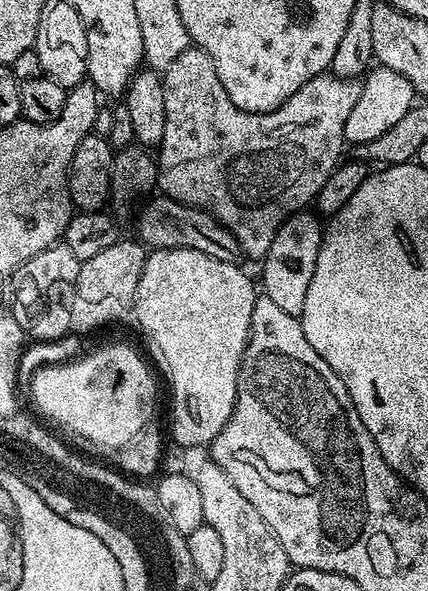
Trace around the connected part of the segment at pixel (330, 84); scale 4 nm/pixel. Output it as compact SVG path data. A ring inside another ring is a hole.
M190 45L177 57L173 63L162 72L164 81L164 92L166 93L166 133L162 137L158 148L158 170L156 173L156 182L159 190L163 194L173 198L174 201L185 203L188 206L197 207L210 214L222 226L229 230L238 241L241 252L245 256L256 261L262 261L274 242L274 237L278 229L290 216L295 215L297 211L305 210L315 200L316 194L326 185L326 177L341 162L340 150L346 147L344 142L344 130L346 129L346 117L350 117L350 112L354 110L355 103L358 102L358 93L360 92L360 83L355 78L341 79L338 75L325 73L306 81L294 97L290 97L278 109L267 111L266 113L250 113L238 109L230 97L226 97L226 89L222 89L222 81L218 81L218 73L214 73L214 61L203 49L198 46Z

